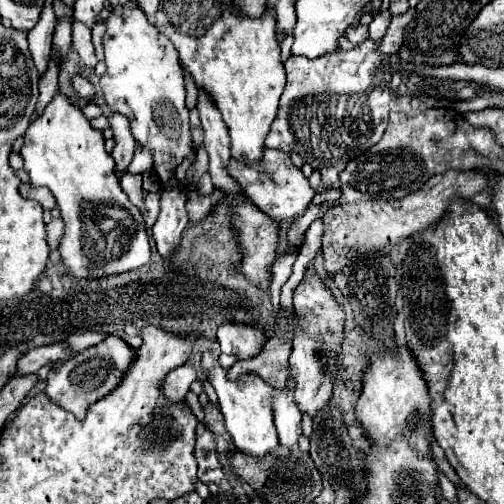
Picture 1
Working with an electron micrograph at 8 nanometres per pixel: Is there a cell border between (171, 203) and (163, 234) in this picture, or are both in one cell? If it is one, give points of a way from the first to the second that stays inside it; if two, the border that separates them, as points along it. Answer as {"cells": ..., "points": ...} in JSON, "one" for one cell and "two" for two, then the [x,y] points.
{"cells":"one","points":[[168,230]]}

